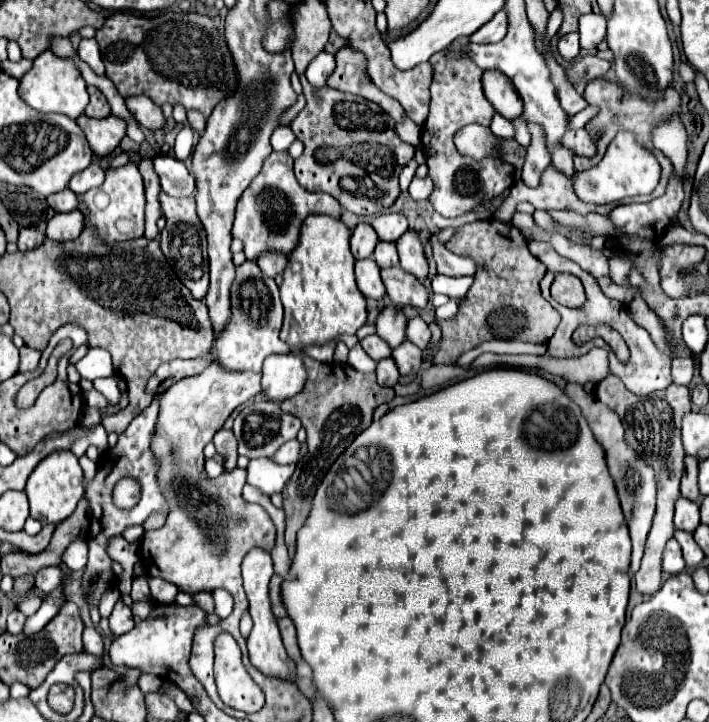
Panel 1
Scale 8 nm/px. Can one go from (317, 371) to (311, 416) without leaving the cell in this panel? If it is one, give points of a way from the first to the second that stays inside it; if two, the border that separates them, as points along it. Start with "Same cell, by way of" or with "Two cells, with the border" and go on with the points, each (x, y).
Same cell, by way of (311, 393)

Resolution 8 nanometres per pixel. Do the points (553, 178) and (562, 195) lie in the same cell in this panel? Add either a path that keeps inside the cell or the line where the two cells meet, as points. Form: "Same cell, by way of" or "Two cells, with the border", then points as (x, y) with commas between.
Same cell, by way of (558, 187)

